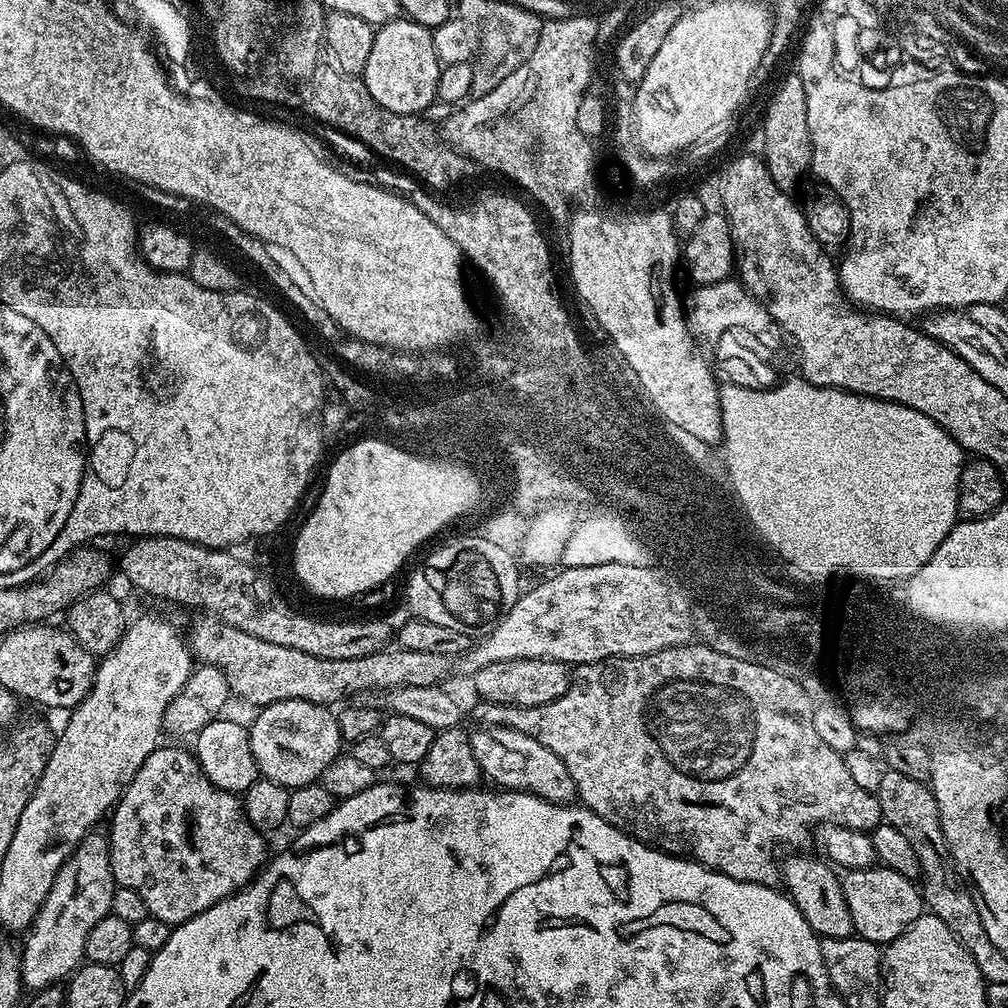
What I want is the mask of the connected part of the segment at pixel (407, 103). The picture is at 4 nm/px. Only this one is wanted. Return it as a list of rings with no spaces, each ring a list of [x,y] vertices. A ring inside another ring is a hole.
[[[407,18],[388,20],[374,31],[374,46],[366,58],[363,82],[374,101],[394,114],[424,114],[431,104],[437,103],[436,91],[441,62],[434,50],[432,29],[424,28]]]

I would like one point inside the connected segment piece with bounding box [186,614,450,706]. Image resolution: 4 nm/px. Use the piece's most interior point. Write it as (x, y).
(260, 673)

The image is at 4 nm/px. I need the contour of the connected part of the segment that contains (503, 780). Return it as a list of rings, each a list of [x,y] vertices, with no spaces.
[[[493,724],[491,726],[480,726],[477,729],[477,732],[471,733],[470,736],[472,756],[476,759],[476,765],[480,767],[481,773],[487,779],[489,776],[496,783],[493,785],[509,792],[529,792],[555,804],[567,804],[577,799],[574,778],[570,778],[562,758],[558,758],[558,754],[554,754],[554,750],[546,750],[546,746],[542,746],[542,742],[538,742],[513,728],[503,728]]]

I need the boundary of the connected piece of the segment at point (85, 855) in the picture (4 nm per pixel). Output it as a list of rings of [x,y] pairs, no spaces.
[[[89,833],[87,838],[72,852],[71,858],[60,867],[55,876],[54,885],[51,886],[46,896],[46,901],[39,908],[38,914],[25,933],[27,936],[24,948],[21,947],[20,950],[20,978],[21,985],[25,989],[30,988],[30,991],[37,992],[67,979],[81,965],[85,957],[86,937],[90,934],[90,930],[98,924],[102,917],[111,913],[116,883],[110,870],[107,837],[103,833],[98,833]]]

